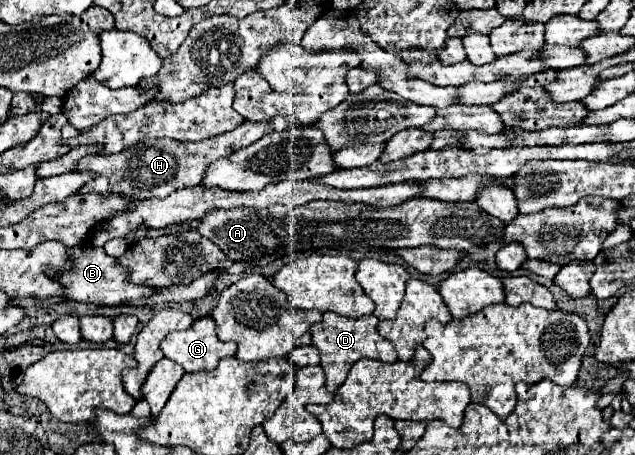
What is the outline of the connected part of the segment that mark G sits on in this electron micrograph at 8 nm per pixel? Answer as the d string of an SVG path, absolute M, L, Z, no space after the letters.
M205 316L191 324L183 332L171 332L169 338L161 344L161 350L167 358L181 364L185 372L211 370L225 356L235 356L237 344L221 342L217 338L215 322Z

